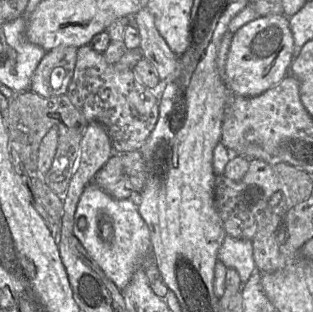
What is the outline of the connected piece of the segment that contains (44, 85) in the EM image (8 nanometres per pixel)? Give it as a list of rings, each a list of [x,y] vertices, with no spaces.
[[[64,46],[48,51],[32,76],[30,90],[43,97],[66,94],[77,61],[77,50]]]

